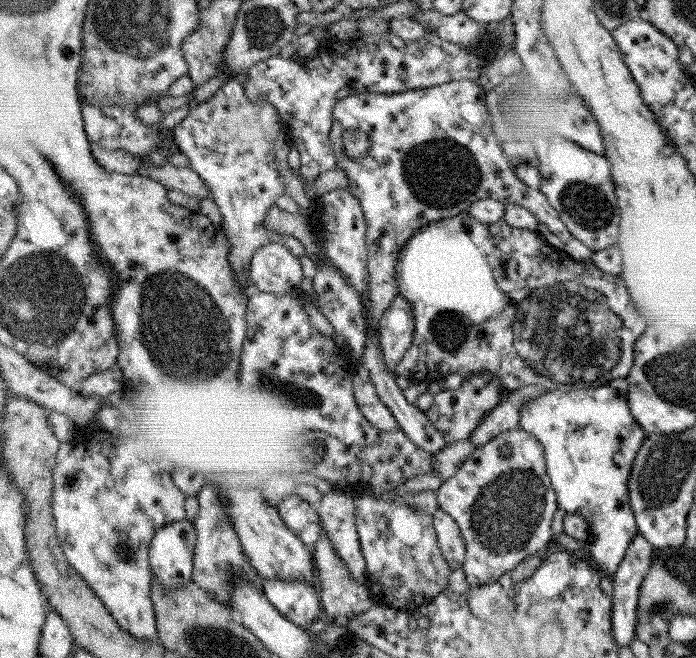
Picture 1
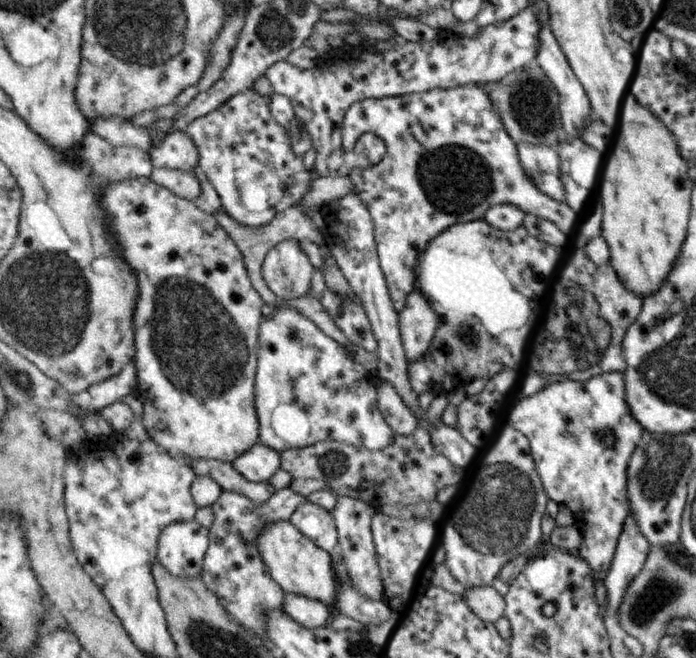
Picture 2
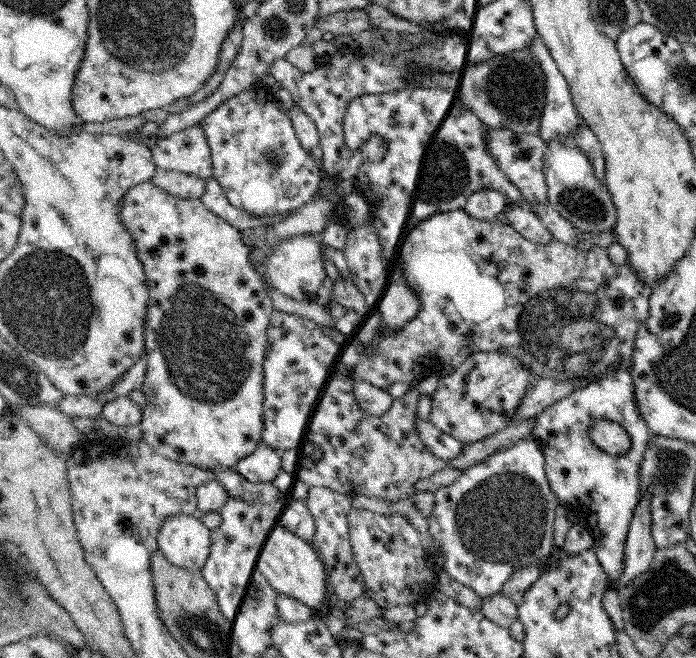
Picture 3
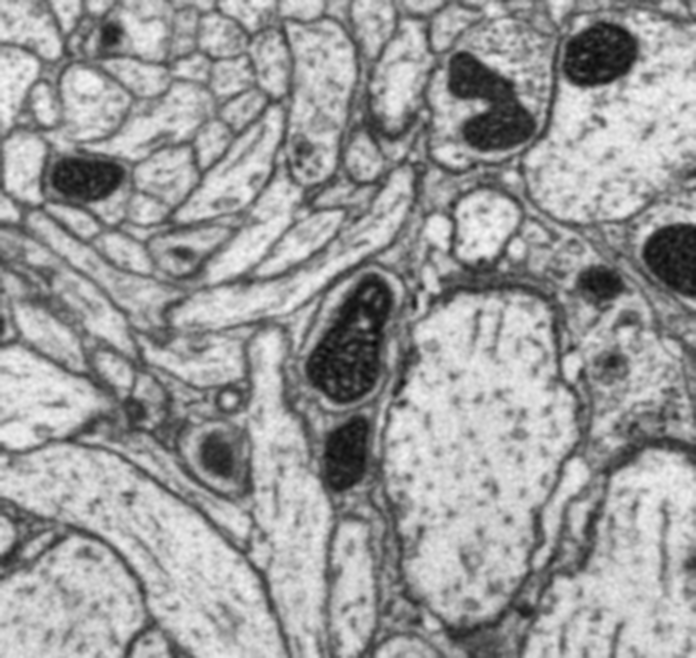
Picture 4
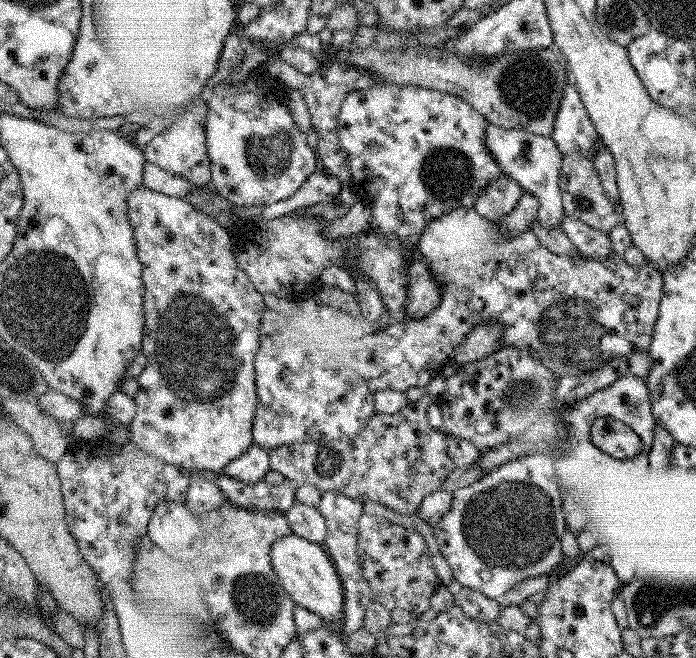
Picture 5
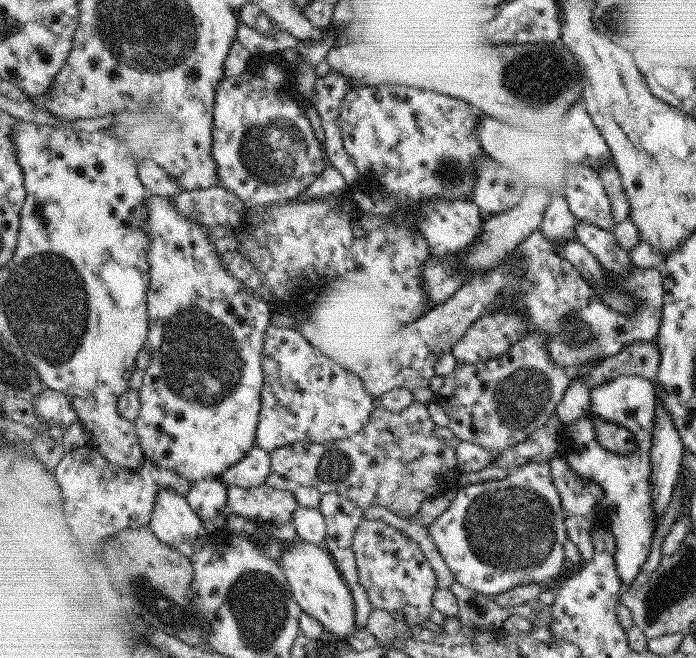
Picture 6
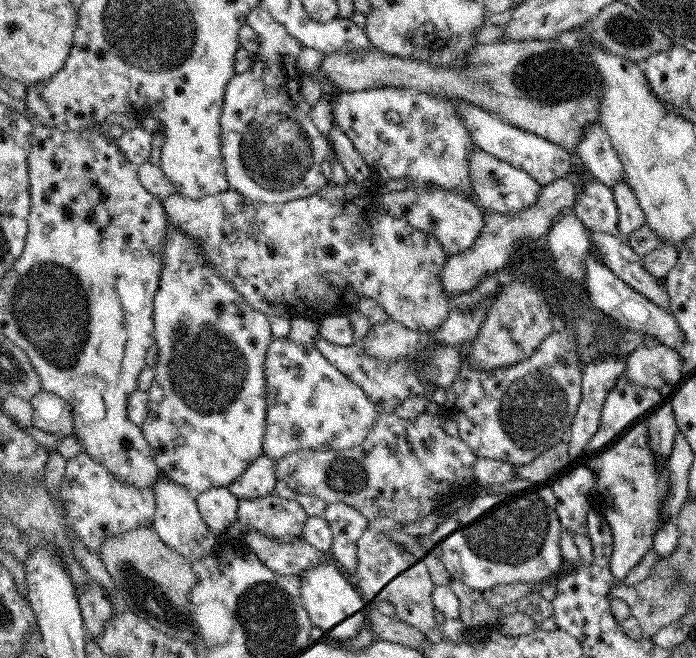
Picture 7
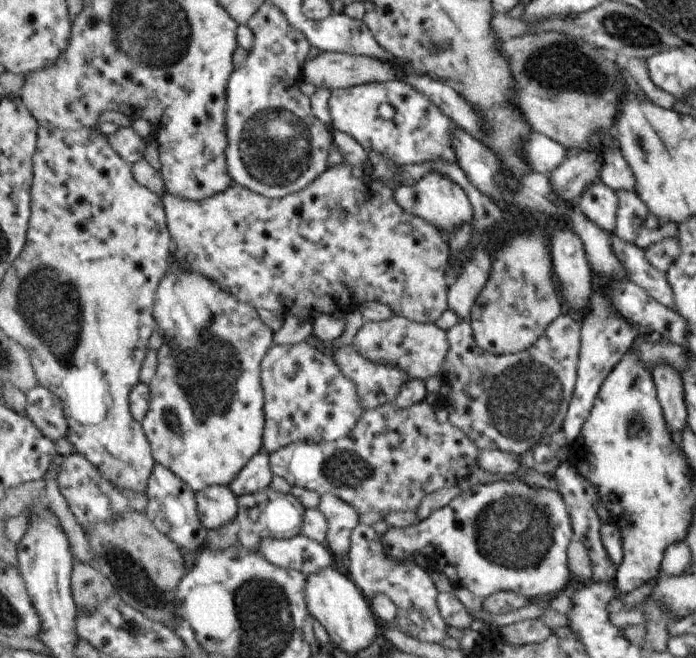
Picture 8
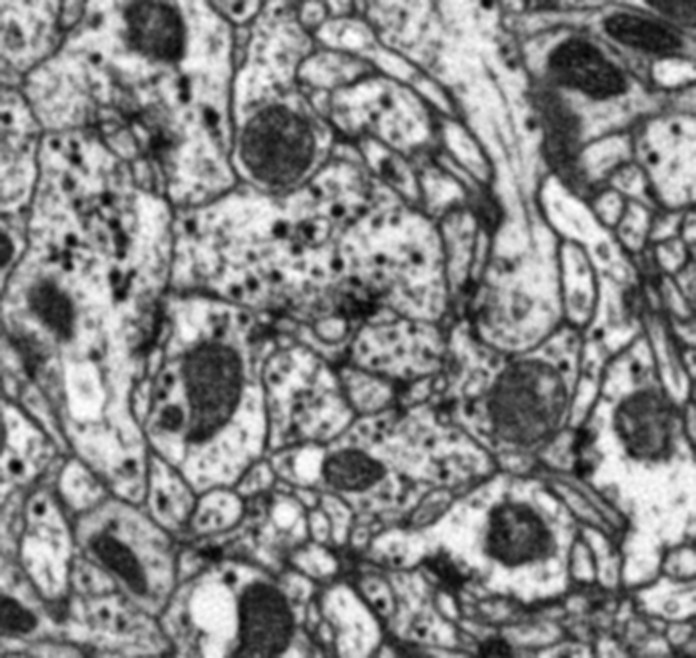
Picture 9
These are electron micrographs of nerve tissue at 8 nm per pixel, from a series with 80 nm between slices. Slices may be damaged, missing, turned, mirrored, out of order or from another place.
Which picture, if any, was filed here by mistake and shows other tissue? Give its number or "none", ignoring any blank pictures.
4

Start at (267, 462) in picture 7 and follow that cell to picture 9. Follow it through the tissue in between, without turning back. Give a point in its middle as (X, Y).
(261, 478)

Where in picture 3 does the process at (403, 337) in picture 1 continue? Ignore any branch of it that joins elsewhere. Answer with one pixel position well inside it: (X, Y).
(400, 303)

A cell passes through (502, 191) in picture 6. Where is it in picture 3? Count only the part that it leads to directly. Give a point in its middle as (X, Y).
(489, 205)

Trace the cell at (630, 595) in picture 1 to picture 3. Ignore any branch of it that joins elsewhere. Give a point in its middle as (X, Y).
(640, 550)

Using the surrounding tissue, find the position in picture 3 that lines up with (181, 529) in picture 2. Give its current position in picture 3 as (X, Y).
(182, 528)

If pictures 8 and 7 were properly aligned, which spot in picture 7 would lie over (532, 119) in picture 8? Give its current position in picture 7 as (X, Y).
(536, 125)

